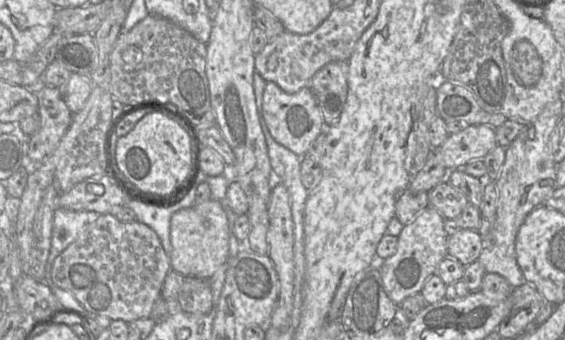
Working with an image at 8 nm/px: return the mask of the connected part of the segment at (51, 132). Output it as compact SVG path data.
M46 86L33 94L38 98L40 127L29 137L27 154L22 161L22 169L28 174L36 171L54 152L69 128L73 115L59 88Z

